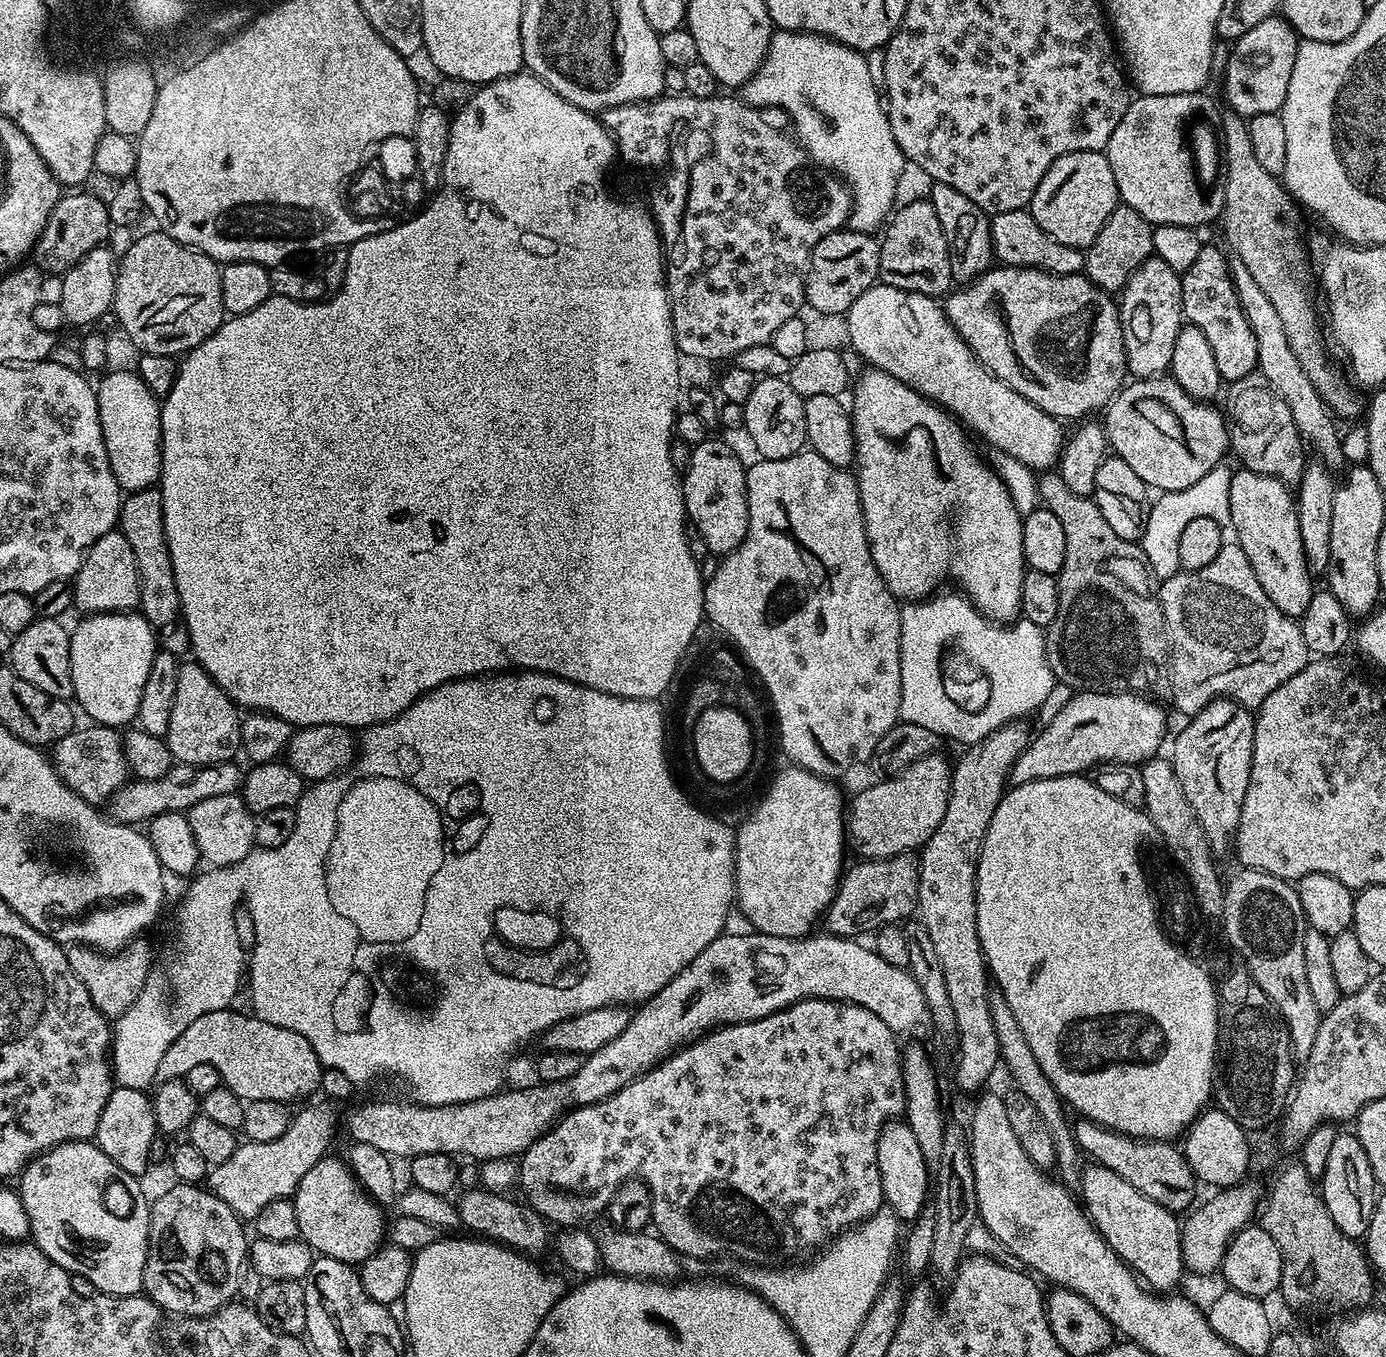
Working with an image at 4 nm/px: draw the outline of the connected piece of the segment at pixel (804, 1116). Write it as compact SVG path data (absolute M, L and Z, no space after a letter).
M800 1000L796 1004L791 1004L789 1008L778 1010L761 1020L751 1020L745 1024L725 1024L701 1036L699 1040L673 1052L668 1059L663 1060L661 1064L656 1065L646 1074L642 1074L634 1082L627 1084L622 1090L615 1092L610 1098L606 1098L597 1104L582 1104L565 1112L547 1132L538 1137L519 1157L520 1168L518 1164L518 1176L520 1172L520 1188L524 1191L525 1196L523 1196L523 1199L528 1207L534 1209L540 1216L543 1216L549 1225L556 1226L556 1224L561 1224L561 1229L575 1229L577 1226L584 1224L583 1220L592 1220L599 1212L601 1215L607 1209L610 1198L614 1198L616 1187L623 1180L635 1178L642 1180L652 1195L652 1224L655 1231L660 1239L667 1242L675 1252L679 1252L685 1257L724 1256L723 1258L746 1260L748 1263L757 1266L776 1266L781 1262L791 1261L788 1260L791 1256L800 1256L803 1252L810 1251L811 1248L817 1247L816 1249L819 1249L821 1246L827 1245L833 1238L847 1232L849 1228L856 1227L863 1220L869 1220L884 1204L882 1178L878 1174L878 1162L876 1161L878 1138L885 1124L905 1115L903 1066L901 1064L902 1048L901 1045L896 1045L896 1040L898 1040L897 1033L892 1032L890 1026L886 1026L886 1022L882 1022L882 1018L878 1018L878 1014L870 1014L870 1010L860 1008L857 1004L841 1004L834 1000Z

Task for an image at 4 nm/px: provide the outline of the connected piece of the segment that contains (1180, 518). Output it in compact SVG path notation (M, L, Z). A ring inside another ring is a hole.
M1221 462L1218 466L1214 466L1214 470L1210 470L1210 474L1198 478L1198 482L1194 482L1194 486L1186 486L1186 490L1177 492L1165 492L1157 495L1157 500L1155 497L1151 501L1144 537L1138 543L1144 549L1148 565L1151 566L1157 581L1169 580L1174 578L1174 574L1182 571L1178 562L1178 542L1182 539L1182 530L1186 530L1186 522L1190 522L1194 518L1214 518L1214 522L1224 526L1231 521L1232 473L1233 469L1227 468L1227 463Z

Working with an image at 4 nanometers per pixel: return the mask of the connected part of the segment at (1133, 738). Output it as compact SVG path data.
M1083 690L1069 696L1072 697L1057 710L1056 717L1037 736L1035 733L1031 737L1028 748L1014 762L1012 772L1008 775L1009 785L1015 786L1059 776L1079 776L1101 764L1140 766L1144 761L1153 759L1159 753L1156 751L1164 740L1168 720L1152 698L1134 692L1086 692Z

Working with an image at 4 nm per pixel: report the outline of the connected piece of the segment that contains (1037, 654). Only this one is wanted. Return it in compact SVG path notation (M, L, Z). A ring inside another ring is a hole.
M959 591L943 592L901 607L900 720L914 726L926 726L926 730L945 741L957 740L960 746L967 746L986 738L1003 724L1028 718L1024 716L1047 702L1052 687L1057 687L1058 681L1048 665L1045 629L1023 618L1011 626L1001 626L981 616L976 605Z

